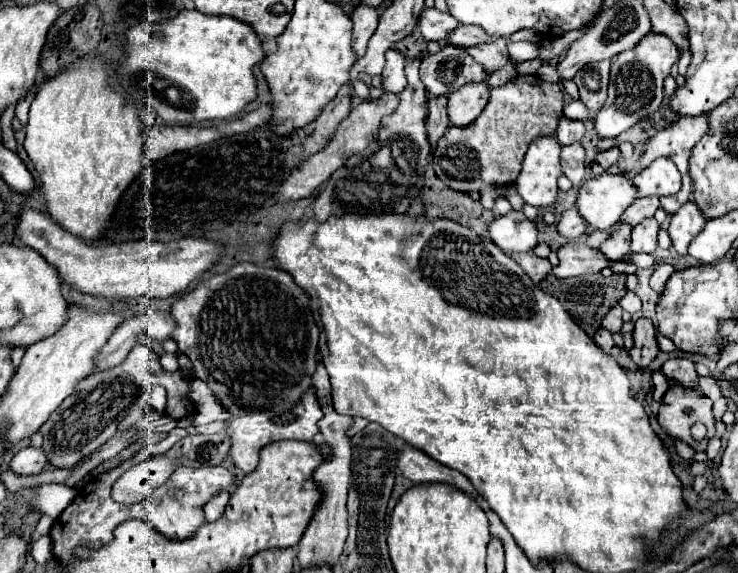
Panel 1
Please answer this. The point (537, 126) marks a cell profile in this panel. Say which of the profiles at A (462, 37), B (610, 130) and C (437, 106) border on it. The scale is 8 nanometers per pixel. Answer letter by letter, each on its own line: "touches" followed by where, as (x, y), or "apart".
A: apart
B: apart
C: touches (440, 137)

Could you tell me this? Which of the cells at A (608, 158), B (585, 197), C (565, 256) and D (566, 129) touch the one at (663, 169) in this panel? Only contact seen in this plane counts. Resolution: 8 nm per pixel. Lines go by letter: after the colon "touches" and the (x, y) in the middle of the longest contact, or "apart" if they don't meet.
A: apart
B: touches (633, 187)
C: apart
D: apart

